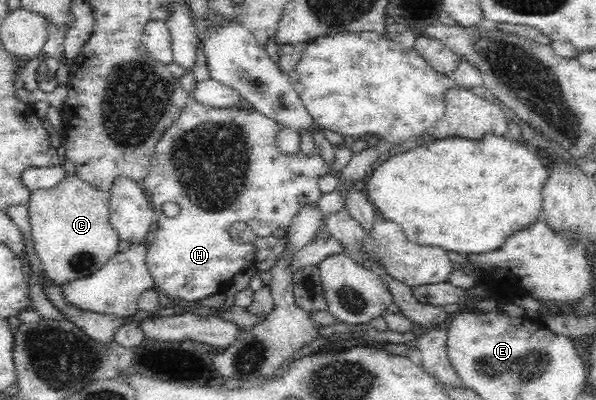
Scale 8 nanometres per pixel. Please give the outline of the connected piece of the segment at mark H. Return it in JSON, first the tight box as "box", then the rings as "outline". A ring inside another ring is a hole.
{"box":[142,97,328,302],"outline":[[[189,97],[186,101],[186,106],[182,109],[178,118],[164,131],[161,139],[157,142],[154,149],[152,159],[152,168],[149,175],[143,180],[142,186],[149,190],[152,210],[154,211],[155,221],[157,221],[157,231],[153,233],[155,238],[150,241],[147,246],[146,264],[150,275],[155,281],[157,291],[160,291],[164,296],[177,295],[178,300],[186,302],[197,302],[199,300],[219,293],[223,287],[228,287],[236,274],[248,270],[253,264],[254,255],[256,254],[255,244],[252,242],[236,243],[231,236],[231,225],[234,223],[245,223],[257,237],[269,237],[273,235],[273,231],[281,228],[285,233],[288,232],[288,227],[293,221],[293,218],[299,213],[302,206],[313,206],[317,203],[323,192],[319,188],[319,180],[328,173],[328,165],[323,161],[323,158],[318,154],[314,137],[307,130],[297,131],[299,134],[299,149],[295,153],[281,153],[276,144],[276,137],[279,133],[280,125],[265,117],[265,114],[259,113],[255,109],[243,110],[237,105],[226,108],[213,108],[208,105],[201,105],[200,102]],[[167,201],[173,201],[180,207],[179,214],[173,218],[169,218],[161,211],[161,206]]]}

